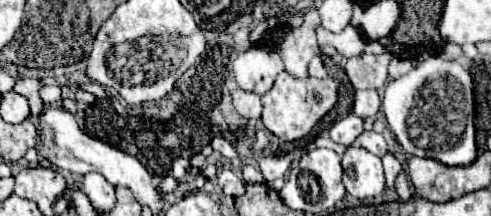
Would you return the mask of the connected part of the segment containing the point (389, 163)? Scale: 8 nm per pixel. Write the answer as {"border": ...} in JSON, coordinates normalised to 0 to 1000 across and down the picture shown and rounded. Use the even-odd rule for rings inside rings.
{"border":[[[786,708],[786,718],[778,727],[778,755],[782,755],[782,801],[786,801],[786,856],[790,856],[790,866],[802,866],[802,829],[807,829],[807,810],[815,801],[819,764],[815,764],[815,745],[811,745],[798,708]]]}

